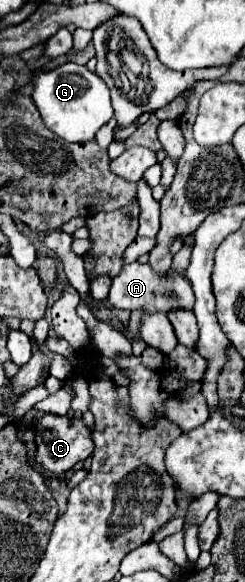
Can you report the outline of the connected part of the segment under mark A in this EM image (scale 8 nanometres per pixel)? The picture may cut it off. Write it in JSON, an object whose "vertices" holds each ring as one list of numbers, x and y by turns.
{"vertices":[[131,263,125,265,121,269,121,273,117,277,111,279,111,289,109,289,109,303,117,309,141,309,141,311,171,311,175,307,193,307,195,305,195,297,193,297,193,289,191,283,187,281,185,275,175,275,169,277,163,275,155,275,153,269,149,265,141,265,141,263]]}

